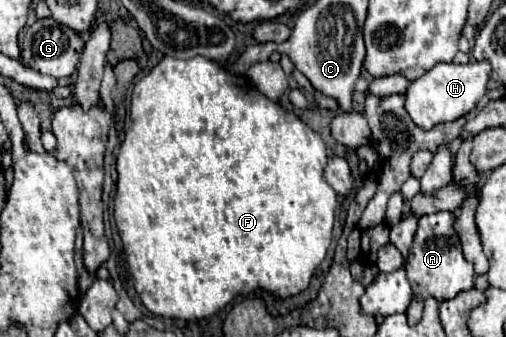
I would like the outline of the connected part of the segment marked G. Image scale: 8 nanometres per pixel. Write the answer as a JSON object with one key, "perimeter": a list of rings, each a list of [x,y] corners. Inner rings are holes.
{"perimeter":[[[52,17],[48,19],[38,19],[32,27],[28,27],[22,33],[20,39],[20,63],[24,67],[30,67],[38,73],[44,75],[54,75],[54,77],[70,77],[76,67],[78,67],[78,59],[80,53],[84,49],[84,41],[78,33],[74,33],[70,27],[56,23]]]}

